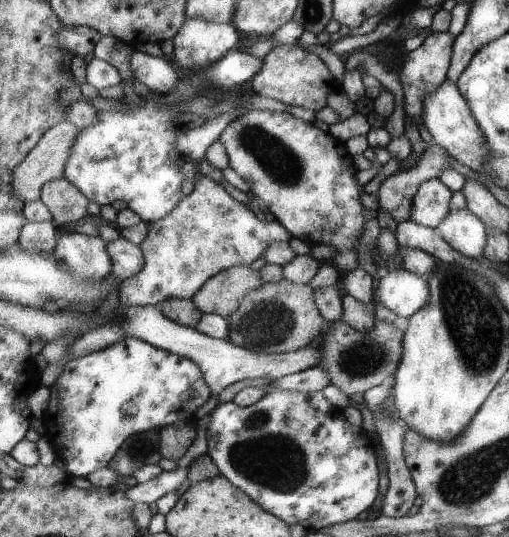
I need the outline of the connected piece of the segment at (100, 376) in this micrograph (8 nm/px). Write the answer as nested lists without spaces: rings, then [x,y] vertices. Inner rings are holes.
[[[123,336],[115,343],[104,348],[99,348],[96,352],[90,353],[89,355],[69,360],[65,364],[57,381],[50,388],[53,395],[51,395],[49,409],[43,417],[44,426],[46,427],[45,437],[50,440],[55,450],[56,457],[62,459],[66,463],[69,476],[80,476],[84,478],[86,475],[89,475],[89,473],[93,473],[96,469],[105,468],[107,462],[115,455],[121,443],[130,435],[155,430],[177,421],[193,422],[196,419],[196,409],[201,407],[201,405],[209,399],[209,388],[207,388],[205,384],[203,372],[197,367],[196,363],[193,363],[193,360],[187,359],[185,356],[178,356],[176,353],[165,351],[158,347],[153,347],[150,343],[129,336]]]

